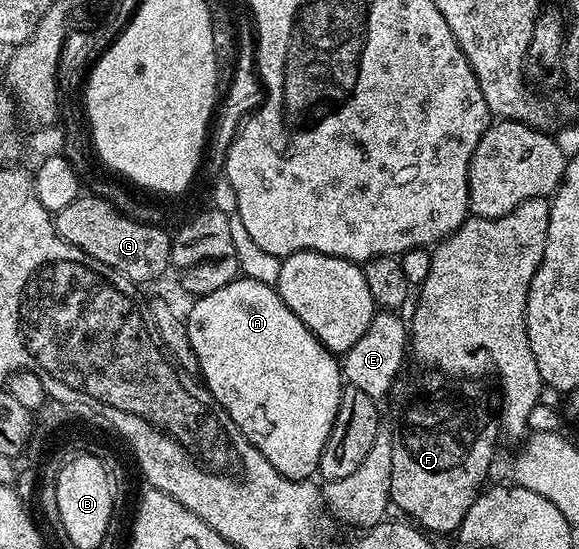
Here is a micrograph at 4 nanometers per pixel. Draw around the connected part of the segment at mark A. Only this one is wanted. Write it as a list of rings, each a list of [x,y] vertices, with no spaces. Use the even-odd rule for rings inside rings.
[[[237,278],[226,286],[193,299],[191,302],[193,303],[192,309],[189,310],[188,314],[186,313],[186,323],[189,330],[190,346],[193,347],[200,367],[199,375],[208,383],[209,393],[207,392],[207,395],[219,407],[224,408],[226,414],[230,414],[230,418],[234,418],[238,430],[242,430],[244,437],[262,453],[266,462],[270,462],[270,466],[274,466],[274,470],[278,470],[278,474],[291,480],[308,480],[312,478],[312,475],[315,477],[320,466],[320,455],[326,446],[326,438],[330,438],[330,430],[334,426],[334,418],[338,414],[338,402],[342,391],[341,361],[329,352],[326,346],[322,346],[322,342],[318,342],[316,335],[292,313],[290,306],[286,306],[286,302],[282,302],[282,298],[271,284],[254,282],[247,278]]]

